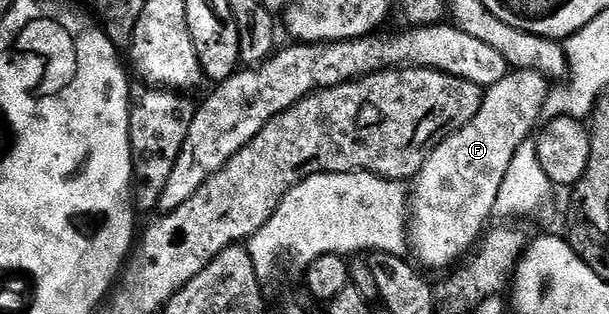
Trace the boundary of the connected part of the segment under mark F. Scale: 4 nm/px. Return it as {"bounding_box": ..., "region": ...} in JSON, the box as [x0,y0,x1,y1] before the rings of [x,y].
{"bounding_box":[410,69,549,269],"region":[[[532,69],[505,72],[487,87],[478,115],[474,115],[474,119],[470,119],[470,123],[466,123],[466,127],[459,129],[453,137],[447,137],[430,155],[422,171],[416,174],[416,193],[414,189],[410,199],[410,245],[416,248],[421,266],[430,265],[434,269],[455,266],[481,240],[486,229],[484,224],[495,211],[495,199],[506,178],[507,168],[519,147],[533,136],[532,128],[541,124],[540,117],[545,116],[544,104],[548,102],[549,92],[549,78]]]}

